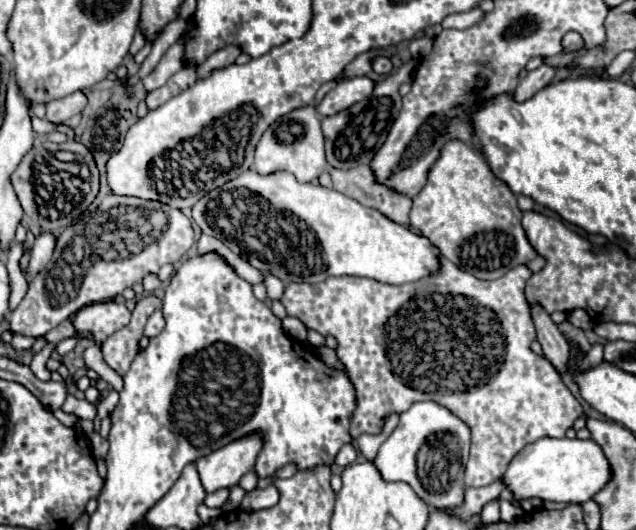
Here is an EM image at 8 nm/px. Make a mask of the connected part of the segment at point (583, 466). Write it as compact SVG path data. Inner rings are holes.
M538 439L536 443L524 447L510 463L504 473L504 483L512 489L514 499L530 499L538 497L542 501L558 501L558 503L584 503L590 501L596 491L604 489L604 485L612 479L610 463L602 451L602 447L592 439Z

